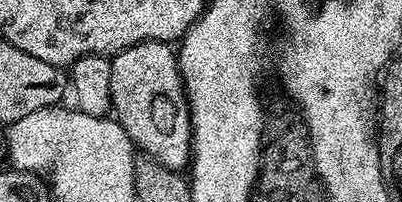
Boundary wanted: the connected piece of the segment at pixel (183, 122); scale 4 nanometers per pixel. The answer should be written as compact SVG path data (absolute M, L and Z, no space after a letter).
M145 40L114 53L112 70L113 115L141 155L150 156L168 170L182 172L192 159L190 104L178 69L175 49L164 40Z

